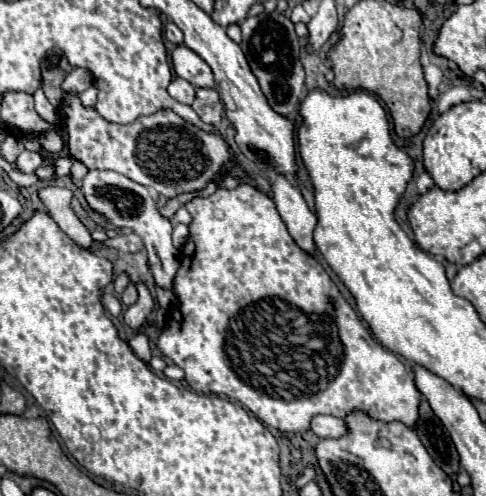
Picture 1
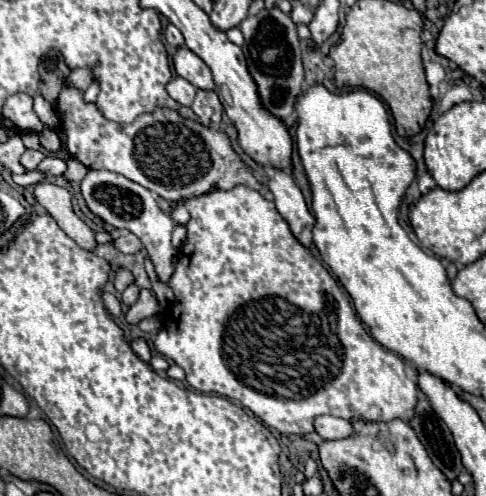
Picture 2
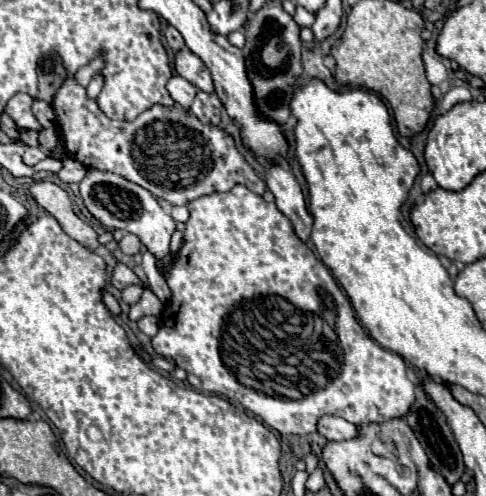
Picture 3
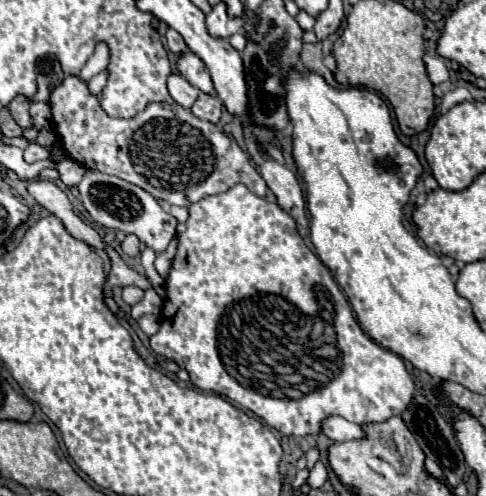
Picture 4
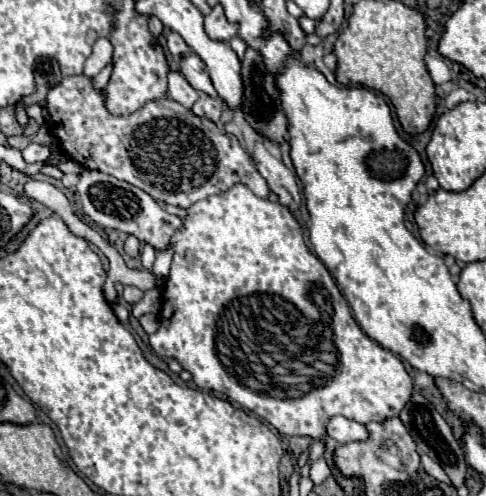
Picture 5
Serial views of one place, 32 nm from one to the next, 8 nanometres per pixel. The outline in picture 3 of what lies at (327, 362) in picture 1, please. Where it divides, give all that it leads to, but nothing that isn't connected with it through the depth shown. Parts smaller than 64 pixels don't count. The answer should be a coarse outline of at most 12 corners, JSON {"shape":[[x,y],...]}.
{"shape":[[188,204],[152,348],[280,434],[404,418],[290,220]]}

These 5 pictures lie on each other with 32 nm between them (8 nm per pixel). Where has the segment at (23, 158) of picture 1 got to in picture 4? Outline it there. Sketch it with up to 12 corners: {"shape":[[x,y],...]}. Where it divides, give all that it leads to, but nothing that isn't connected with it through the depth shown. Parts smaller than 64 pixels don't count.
{"shape":[[30,144],[24,150],[24,160],[34,164],[50,154],[40,144]]}

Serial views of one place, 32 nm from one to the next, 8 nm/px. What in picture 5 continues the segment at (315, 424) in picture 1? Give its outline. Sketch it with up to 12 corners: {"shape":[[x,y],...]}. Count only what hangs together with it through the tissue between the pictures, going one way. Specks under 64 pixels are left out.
{"shape":[[344,416],[328,420],[326,434],[340,444],[366,440],[364,424]]}

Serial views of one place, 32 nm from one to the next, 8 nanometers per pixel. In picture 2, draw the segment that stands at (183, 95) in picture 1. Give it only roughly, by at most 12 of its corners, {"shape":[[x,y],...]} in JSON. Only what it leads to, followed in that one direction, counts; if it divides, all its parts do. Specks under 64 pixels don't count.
{"shape":[[172,78],[166,90],[178,104],[190,106],[196,88],[188,80]]}

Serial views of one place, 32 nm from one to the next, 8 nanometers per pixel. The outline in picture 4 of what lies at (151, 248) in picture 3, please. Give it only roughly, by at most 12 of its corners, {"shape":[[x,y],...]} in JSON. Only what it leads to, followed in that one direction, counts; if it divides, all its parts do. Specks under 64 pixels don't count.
{"shape":[[86,170],[82,204],[104,228],[136,234],[156,254],[176,218],[144,188]]}

